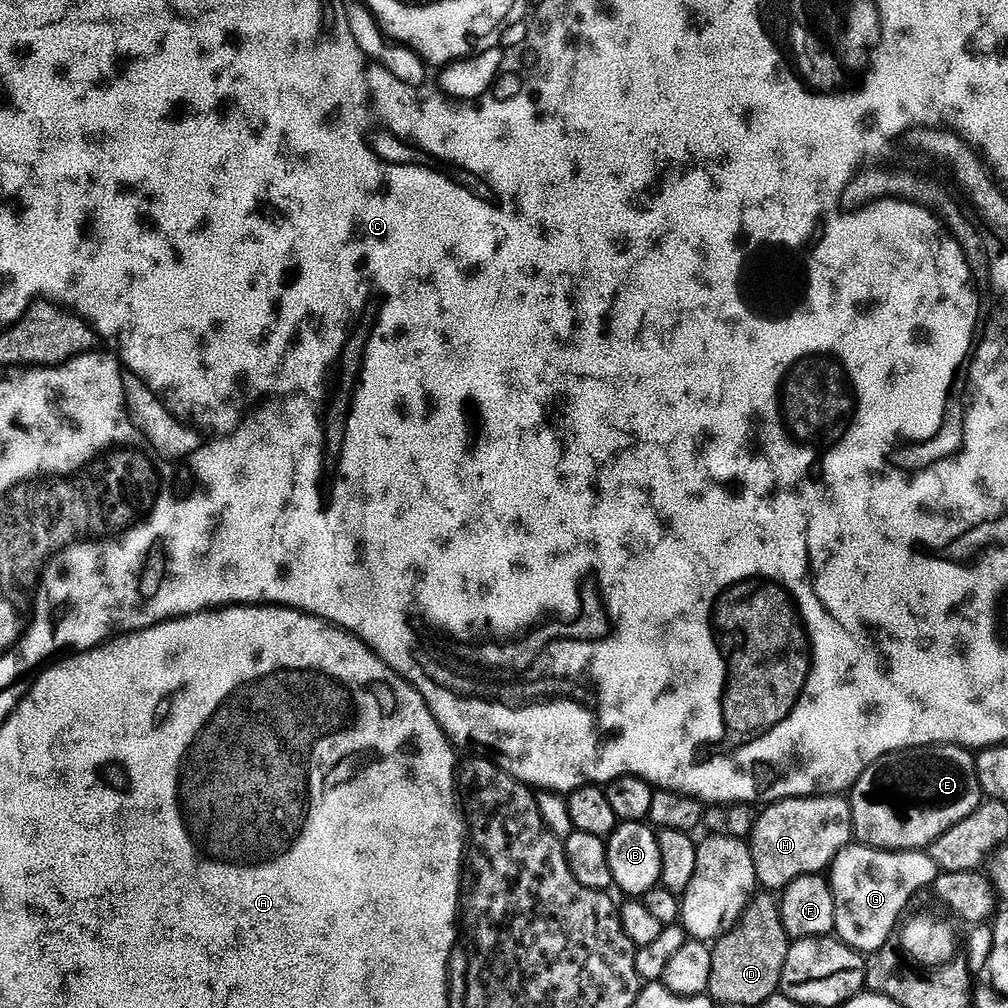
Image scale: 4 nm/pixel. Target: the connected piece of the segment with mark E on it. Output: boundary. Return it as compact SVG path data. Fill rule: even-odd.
M929 744L927 748L903 748L901 752L887 752L856 779L850 789L850 803L852 830L861 845L890 852L927 849L955 824L974 815L981 805L976 756L958 744ZM892 764L908 764L908 773L904 776L903 770L892 768Z

